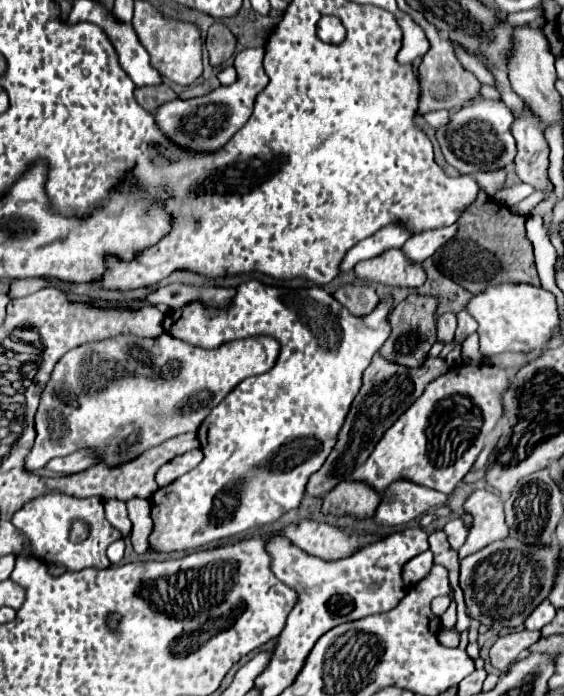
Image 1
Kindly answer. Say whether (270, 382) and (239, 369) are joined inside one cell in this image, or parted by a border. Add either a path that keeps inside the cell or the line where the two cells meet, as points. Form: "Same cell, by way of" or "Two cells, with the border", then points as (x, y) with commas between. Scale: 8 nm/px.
Two cells, with the border (280, 344), (280, 355), (270, 371), (249, 377), (245, 381), (240, 382), (219, 403)

